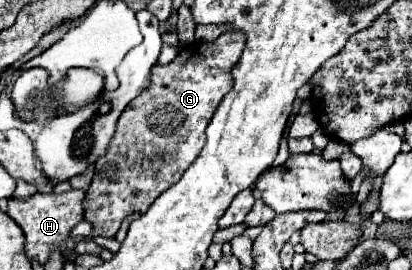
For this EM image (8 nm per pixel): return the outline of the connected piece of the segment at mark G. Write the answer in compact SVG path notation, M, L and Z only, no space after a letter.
M240 30L226 32L218 36L218 40L214 42L190 44L188 48L182 48L180 54L170 64L166 66L156 64L152 68L150 86L138 98L134 98L122 112L116 134L110 142L110 150L106 156L102 156L96 162L94 170L96 174L84 198L84 218L96 226L96 238L98 236L114 238L126 216L134 212L144 214L152 206L152 202L170 186L174 186L180 180L180 176L186 172L186 168L196 160L206 142L204 130L208 122L212 120L220 100L232 90L234 80L230 70L238 62L244 44L246 36Z

